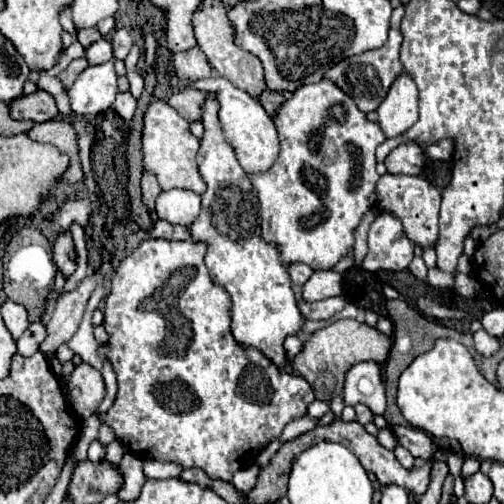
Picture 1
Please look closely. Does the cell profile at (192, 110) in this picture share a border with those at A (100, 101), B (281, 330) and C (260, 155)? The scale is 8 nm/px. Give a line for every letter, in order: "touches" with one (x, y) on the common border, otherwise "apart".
A: apart
B: touches (201, 107)
C: touches (191, 87)

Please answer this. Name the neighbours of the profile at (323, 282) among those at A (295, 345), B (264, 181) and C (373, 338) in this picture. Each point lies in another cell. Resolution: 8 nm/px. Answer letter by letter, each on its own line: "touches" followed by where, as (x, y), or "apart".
A: apart
B: touches (323, 269)
C: apart

